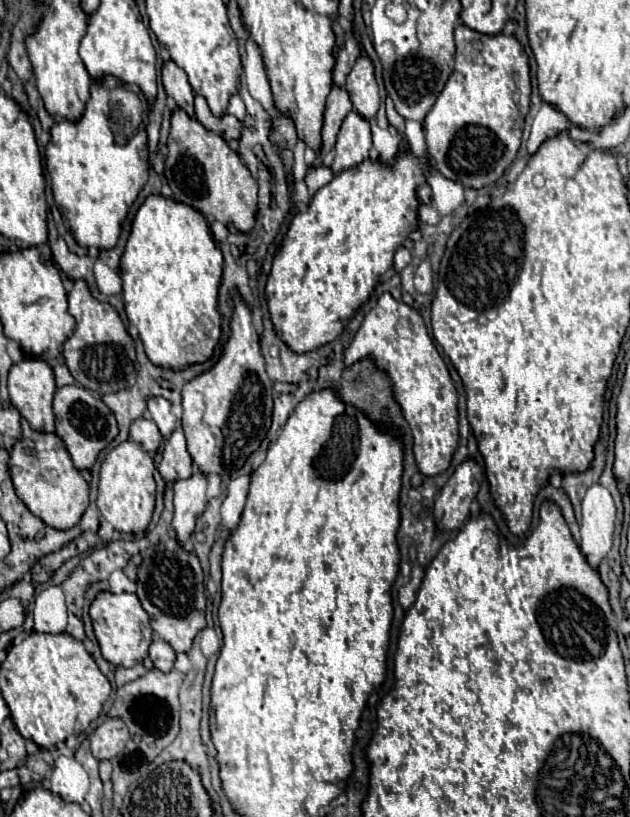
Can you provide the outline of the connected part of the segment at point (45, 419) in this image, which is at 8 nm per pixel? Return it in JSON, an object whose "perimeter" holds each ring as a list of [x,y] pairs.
{"perimeter":[[[25,356],[23,362],[13,364],[11,372],[9,372],[9,396],[11,396],[11,404],[21,412],[23,418],[29,420],[29,424],[35,430],[45,430],[45,432],[53,432],[55,430],[55,416],[53,416],[53,394],[55,394],[55,374],[53,368],[49,366],[47,360],[43,358],[35,358],[35,356]]]}

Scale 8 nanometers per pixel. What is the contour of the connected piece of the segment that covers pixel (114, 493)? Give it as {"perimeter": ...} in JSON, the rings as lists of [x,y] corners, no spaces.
{"perimeter":[[[131,440],[121,442],[113,448],[101,462],[101,480],[99,480],[99,498],[97,506],[103,518],[121,532],[143,532],[153,516],[155,508],[155,464],[153,458],[143,452],[143,448]]]}

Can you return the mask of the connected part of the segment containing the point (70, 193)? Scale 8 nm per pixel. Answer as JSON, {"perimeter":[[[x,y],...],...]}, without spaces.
{"perimeter":[[[113,76],[95,80],[91,84],[91,96],[87,100],[83,116],[75,122],[71,120],[55,122],[55,126],[51,128],[51,140],[45,152],[47,170],[53,184],[53,198],[59,206],[59,212],[69,222],[73,236],[81,246],[87,246],[87,248],[95,246],[99,250],[107,250],[115,246],[121,234],[121,222],[127,216],[141,188],[147,184],[147,176],[149,176],[146,127],[149,123],[150,107],[139,86],[133,86],[135,88],[132,88],[133,92],[127,88],[117,88],[117,86],[123,86],[123,82]]]}

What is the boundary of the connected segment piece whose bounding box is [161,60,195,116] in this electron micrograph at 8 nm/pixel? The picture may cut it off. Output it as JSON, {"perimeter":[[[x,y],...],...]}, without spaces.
{"perimeter":[[[167,60],[163,64],[161,80],[163,80],[165,92],[175,98],[177,106],[183,108],[189,116],[195,116],[195,112],[193,112],[193,88],[189,86],[187,74],[173,60]]]}

